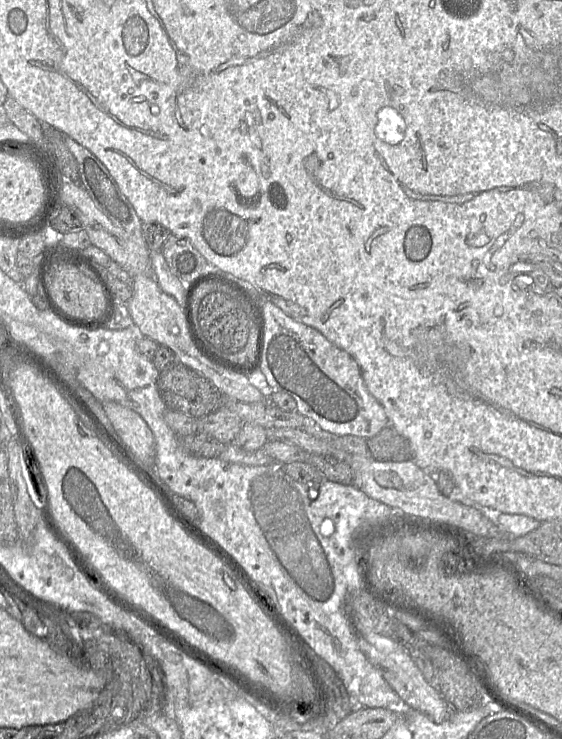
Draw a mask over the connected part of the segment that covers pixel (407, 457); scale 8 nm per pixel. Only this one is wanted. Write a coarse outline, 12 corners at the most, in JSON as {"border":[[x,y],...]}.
{"border":[[390,425],[366,439],[370,454],[412,461],[409,441]]}

